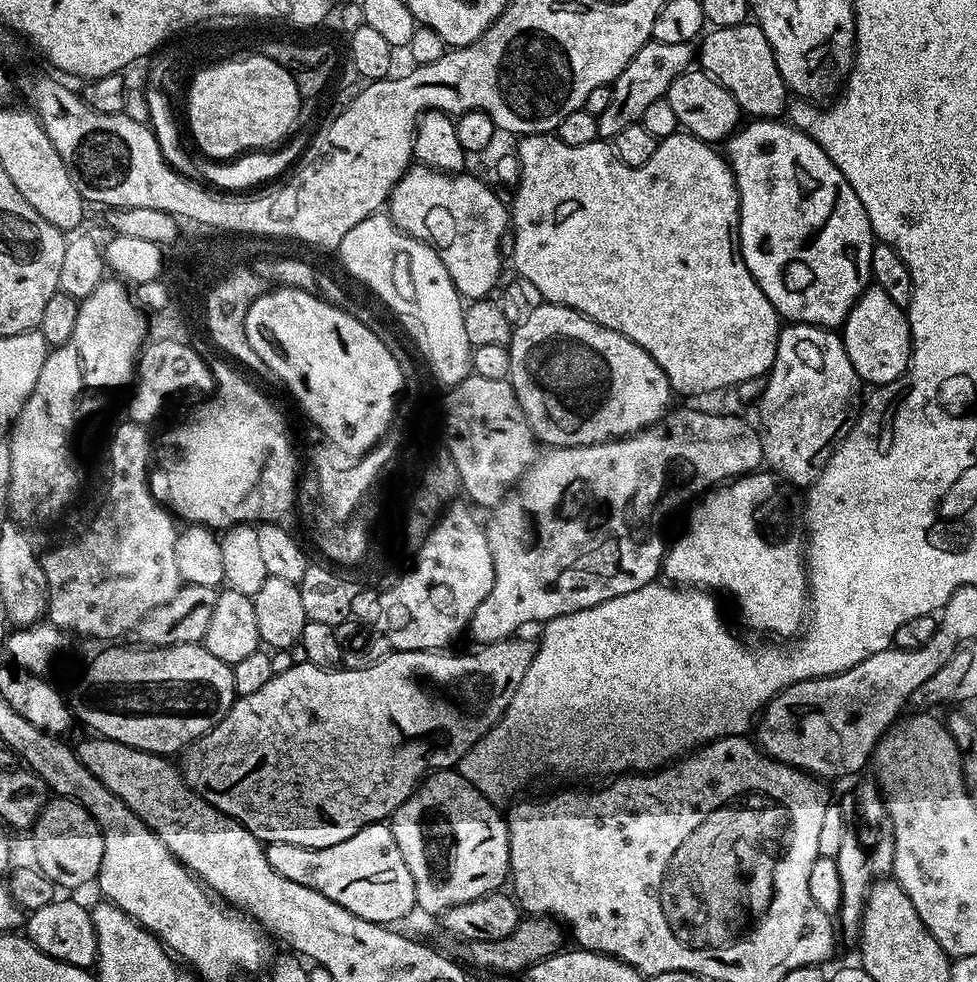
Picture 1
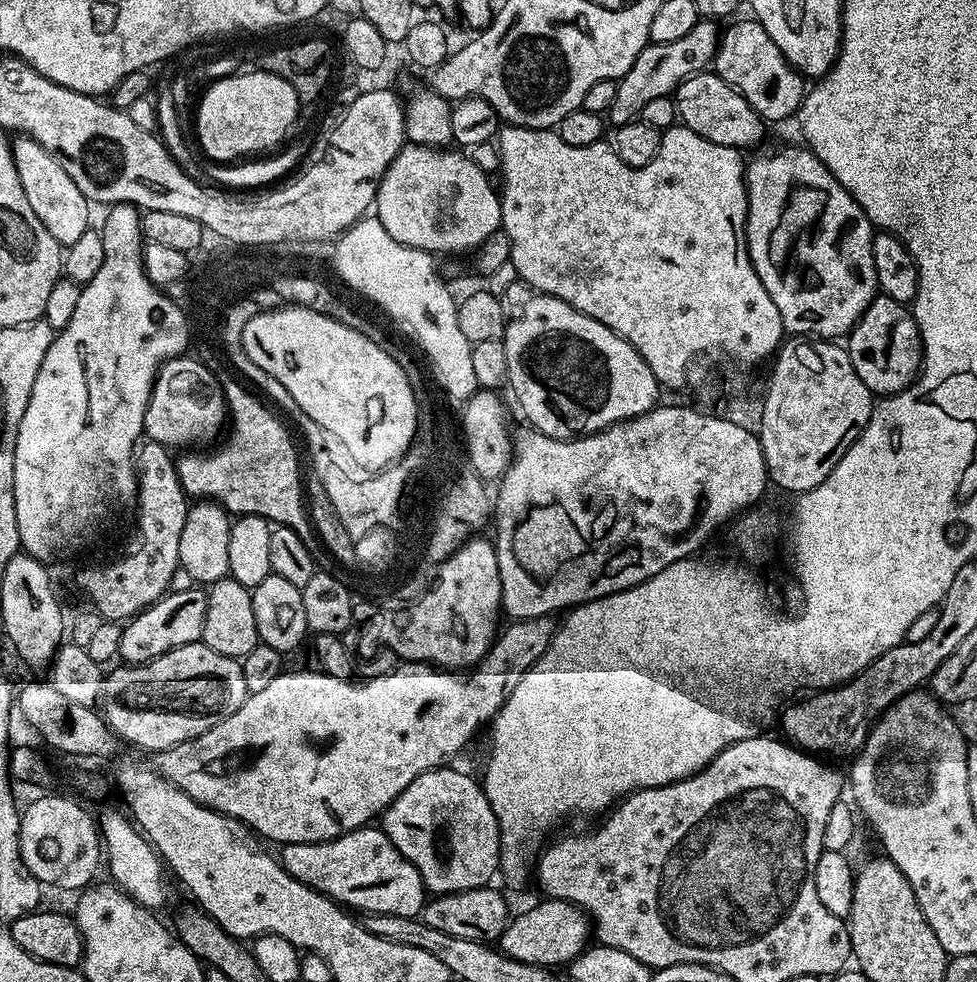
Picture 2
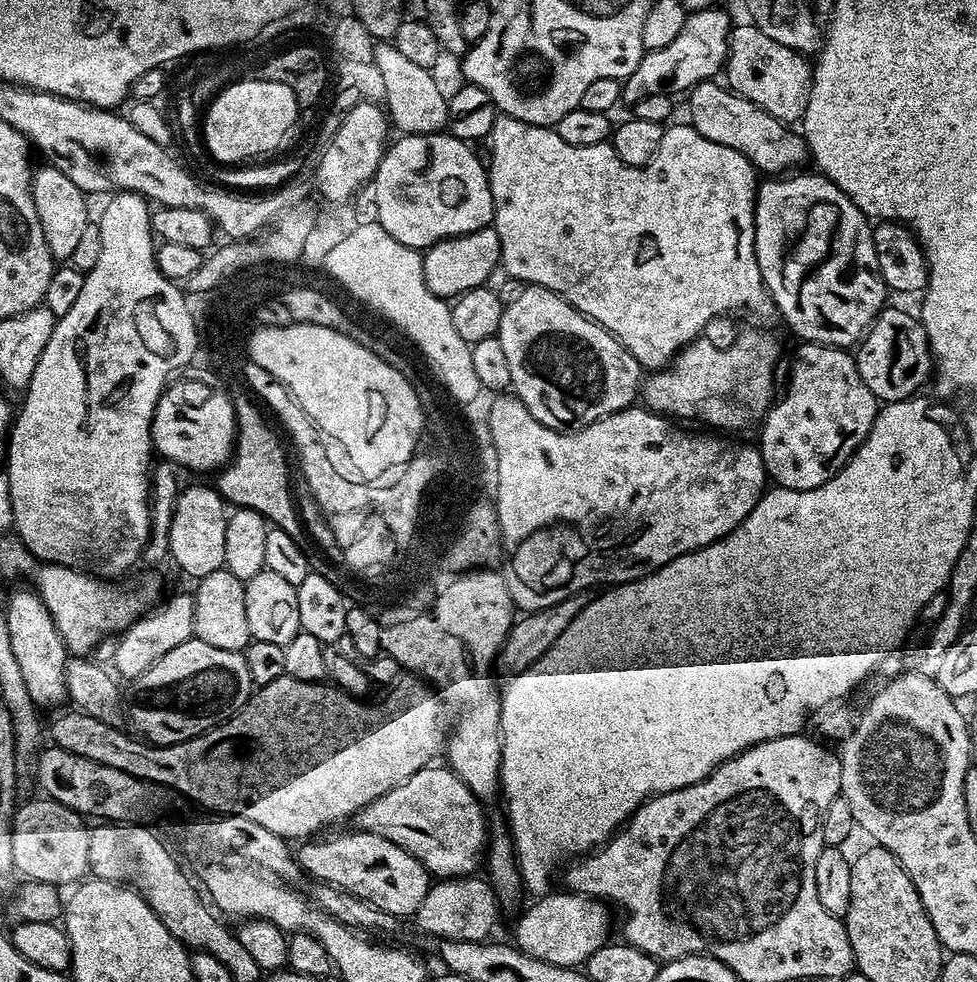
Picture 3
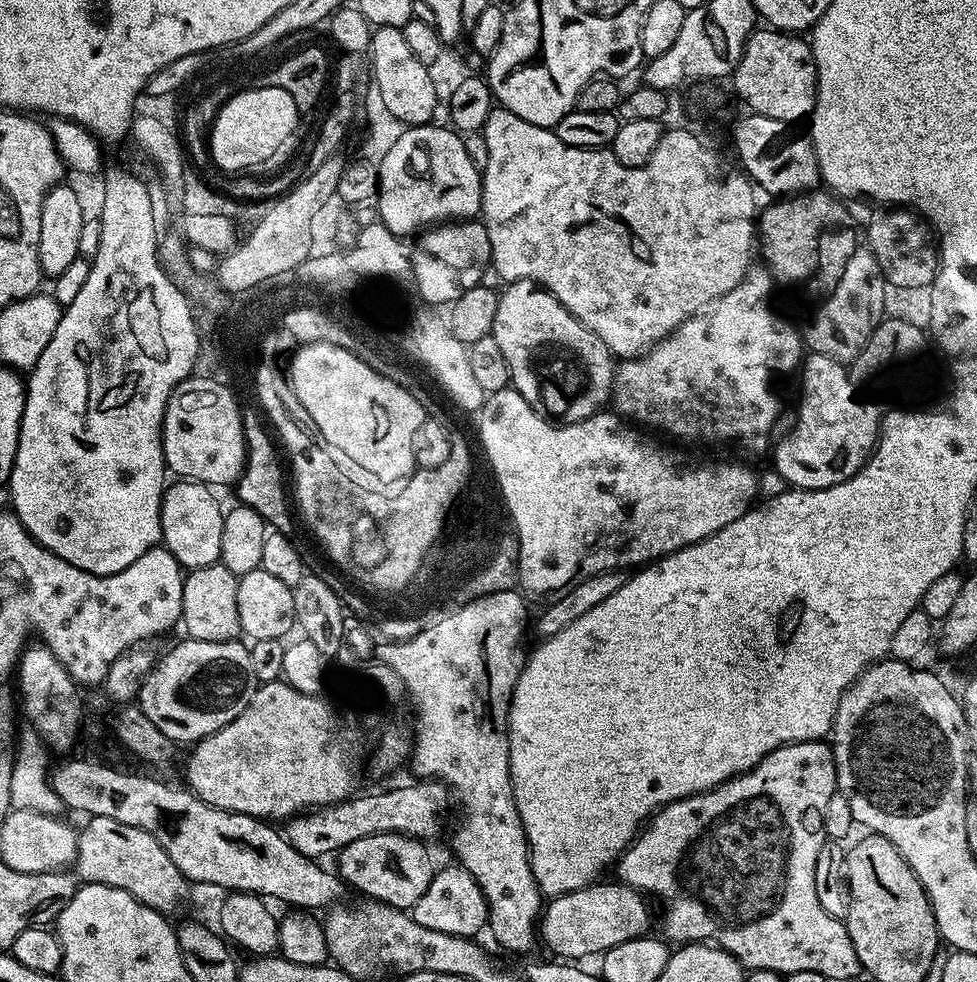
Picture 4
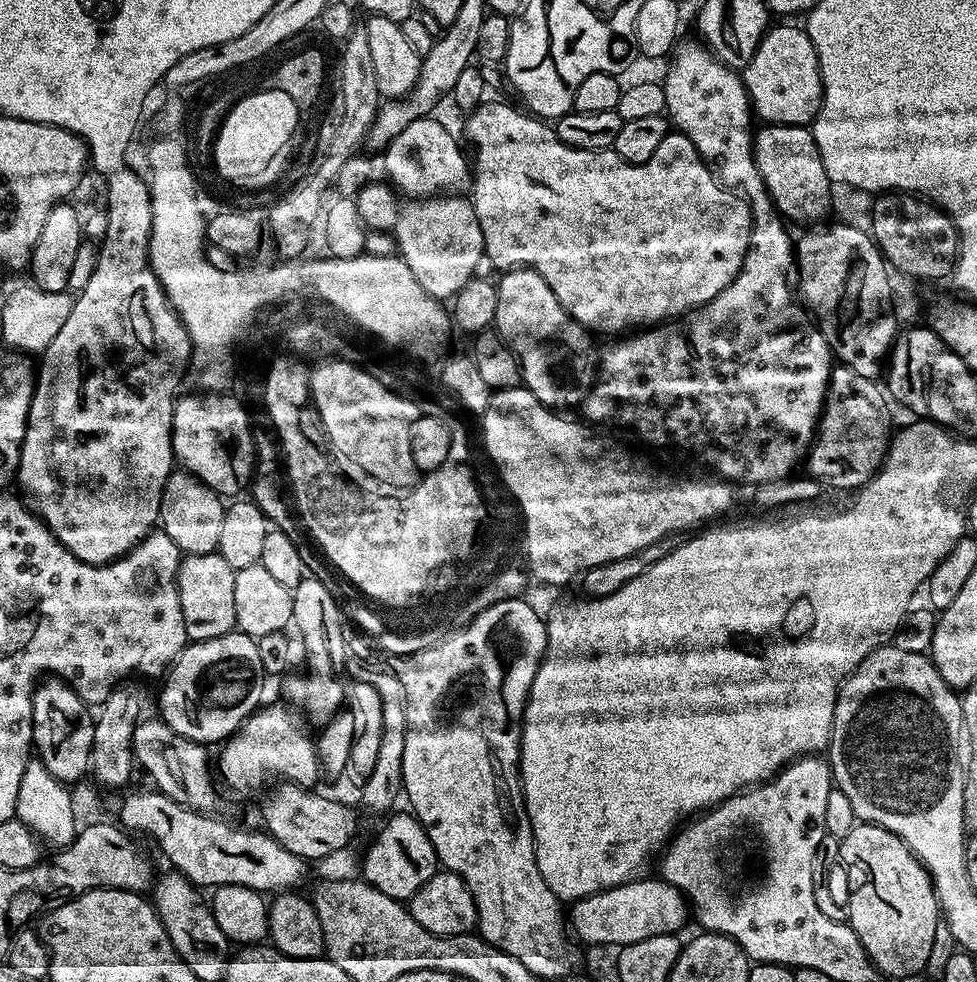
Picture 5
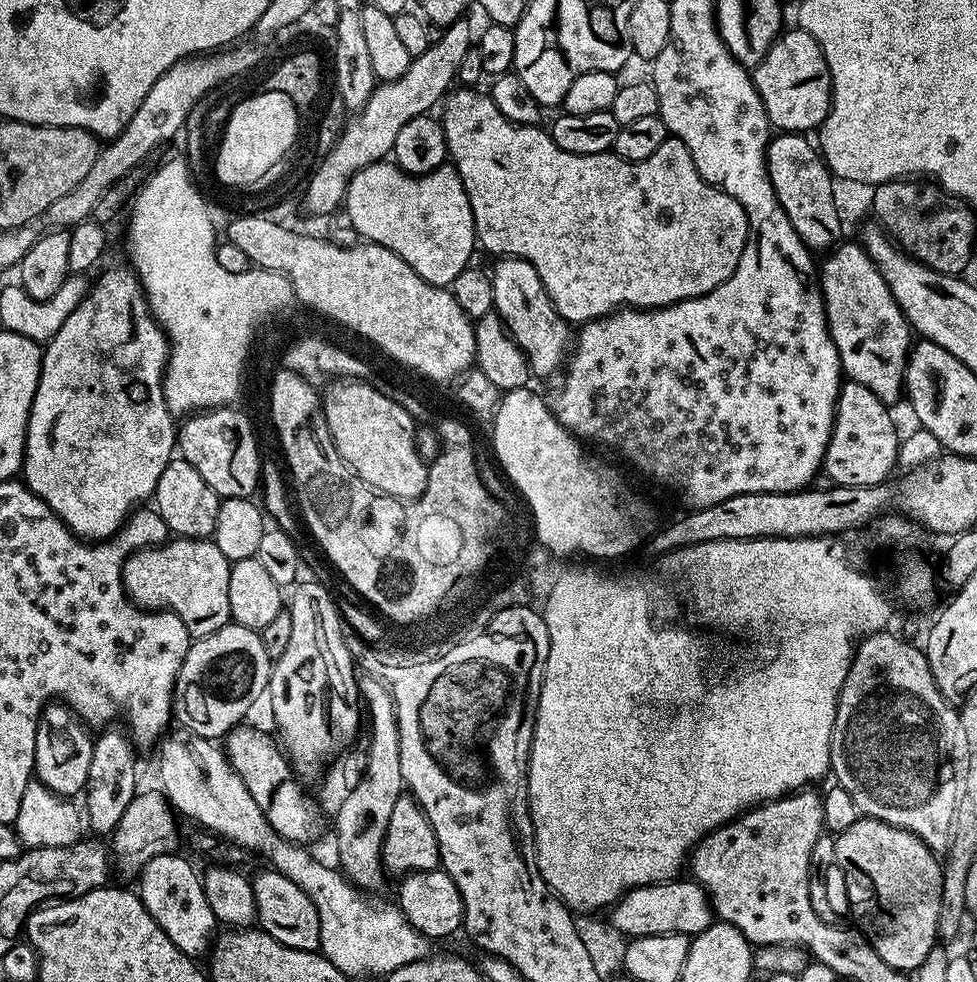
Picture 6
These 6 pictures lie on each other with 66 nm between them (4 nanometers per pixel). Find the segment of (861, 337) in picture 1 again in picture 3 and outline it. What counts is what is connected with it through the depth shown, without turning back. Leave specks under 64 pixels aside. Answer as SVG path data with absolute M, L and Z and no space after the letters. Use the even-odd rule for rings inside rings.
M885 306L865 332L854 352L858 374L876 395L877 401L905 400L917 395L929 383L934 372L932 347L919 319L900 308Z

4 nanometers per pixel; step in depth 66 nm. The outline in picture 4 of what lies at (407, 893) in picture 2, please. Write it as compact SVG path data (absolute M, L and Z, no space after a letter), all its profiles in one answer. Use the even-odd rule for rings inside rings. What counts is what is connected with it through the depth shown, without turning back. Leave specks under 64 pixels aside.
M387 832L377 836L358 838L358 842L350 842L350 846L340 849L338 859L340 868L338 875L349 889L357 888L361 897L376 900L380 904L388 904L391 908L410 910L426 894L434 875L432 856L427 852L425 845L414 836L404 836L400 832Z

